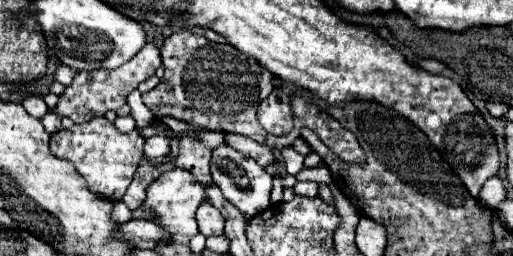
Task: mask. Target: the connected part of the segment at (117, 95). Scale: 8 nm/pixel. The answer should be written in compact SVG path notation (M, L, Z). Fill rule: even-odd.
M146 44L130 62L122 64L114 70L94 70L94 72L78 72L74 76L72 86L60 96L60 104L56 106L58 116L68 116L76 124L84 124L96 116L104 116L108 110L116 110L126 104L126 96L138 88L140 82L154 76L156 68L162 64L160 50L154 44Z

